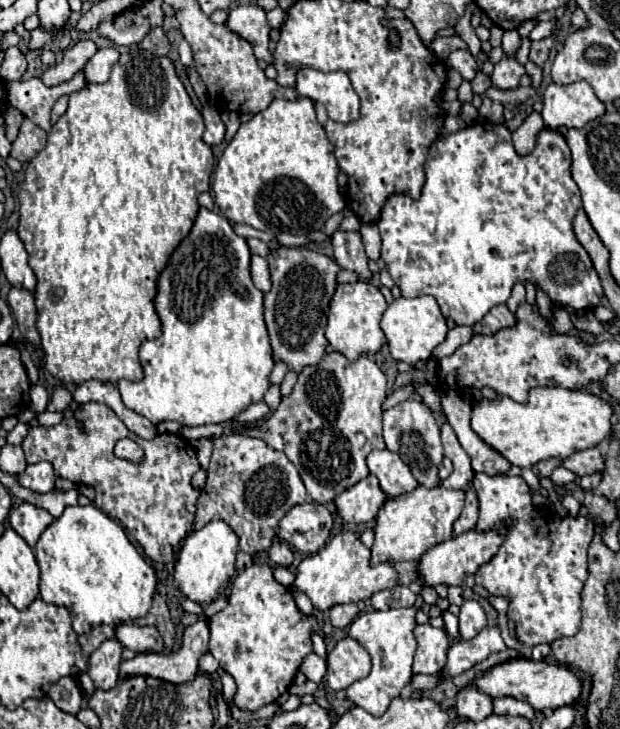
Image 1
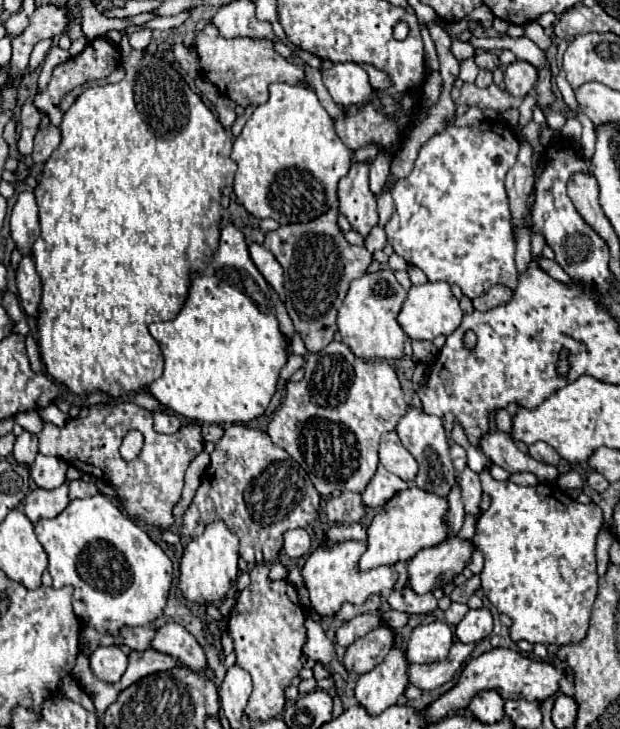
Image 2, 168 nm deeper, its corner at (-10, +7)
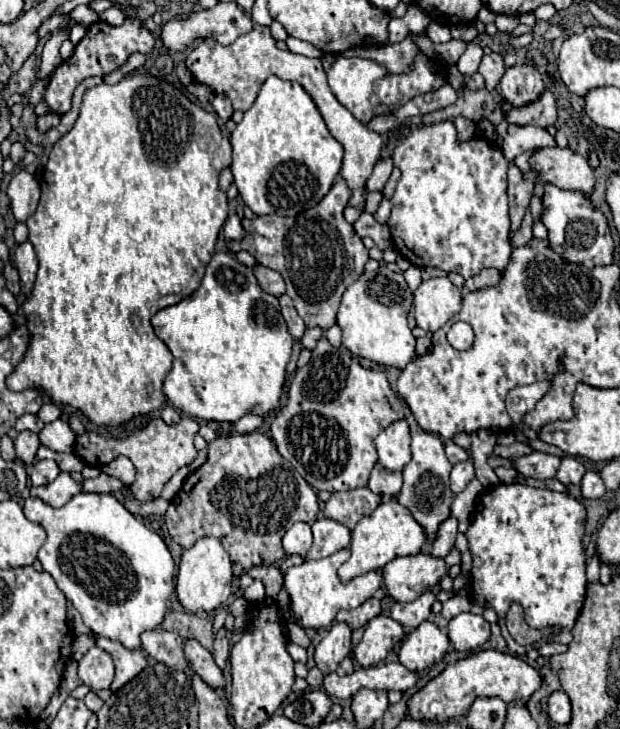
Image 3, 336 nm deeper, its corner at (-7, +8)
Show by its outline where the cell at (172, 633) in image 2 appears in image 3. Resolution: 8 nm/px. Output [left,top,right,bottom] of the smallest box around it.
[185,640,225,688]

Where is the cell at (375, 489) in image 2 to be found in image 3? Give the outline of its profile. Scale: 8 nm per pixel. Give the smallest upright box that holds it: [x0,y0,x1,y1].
[369,464,401,496]

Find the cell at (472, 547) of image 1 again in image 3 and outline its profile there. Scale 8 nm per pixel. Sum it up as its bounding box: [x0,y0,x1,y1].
[383,552,445,602]

